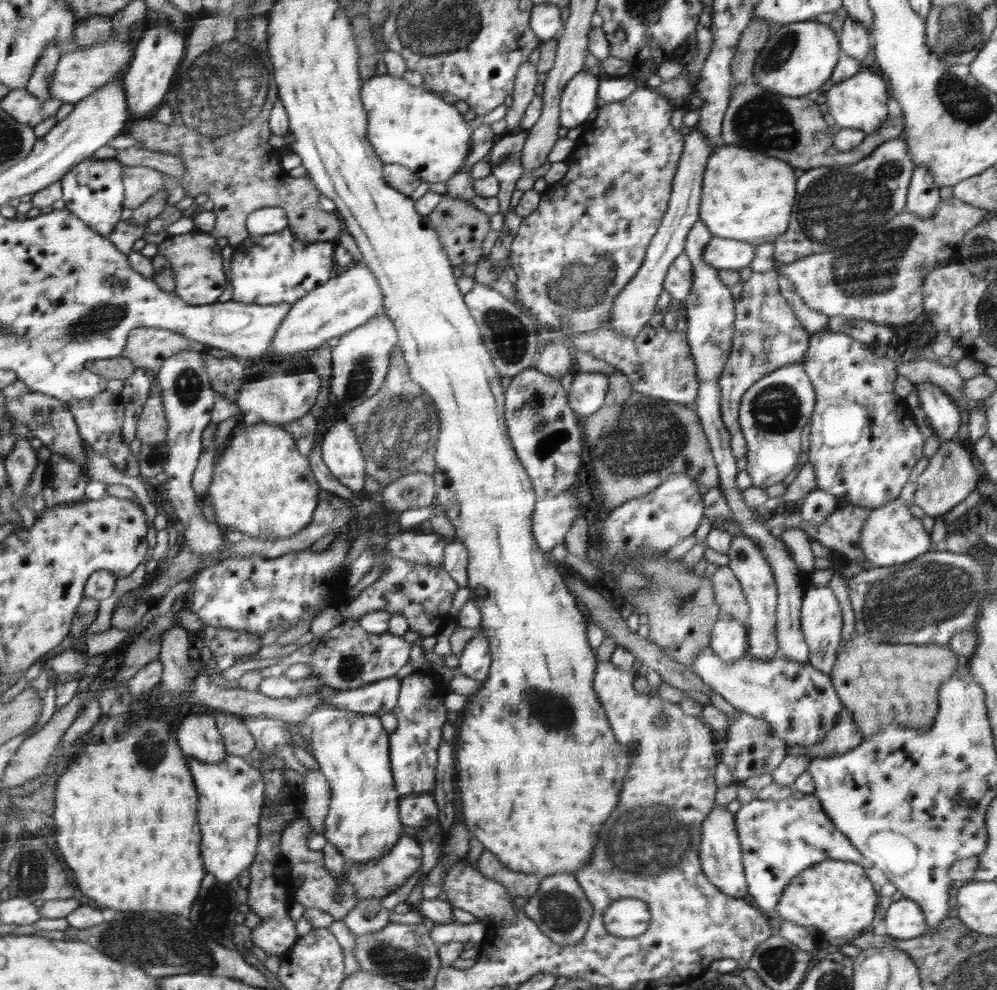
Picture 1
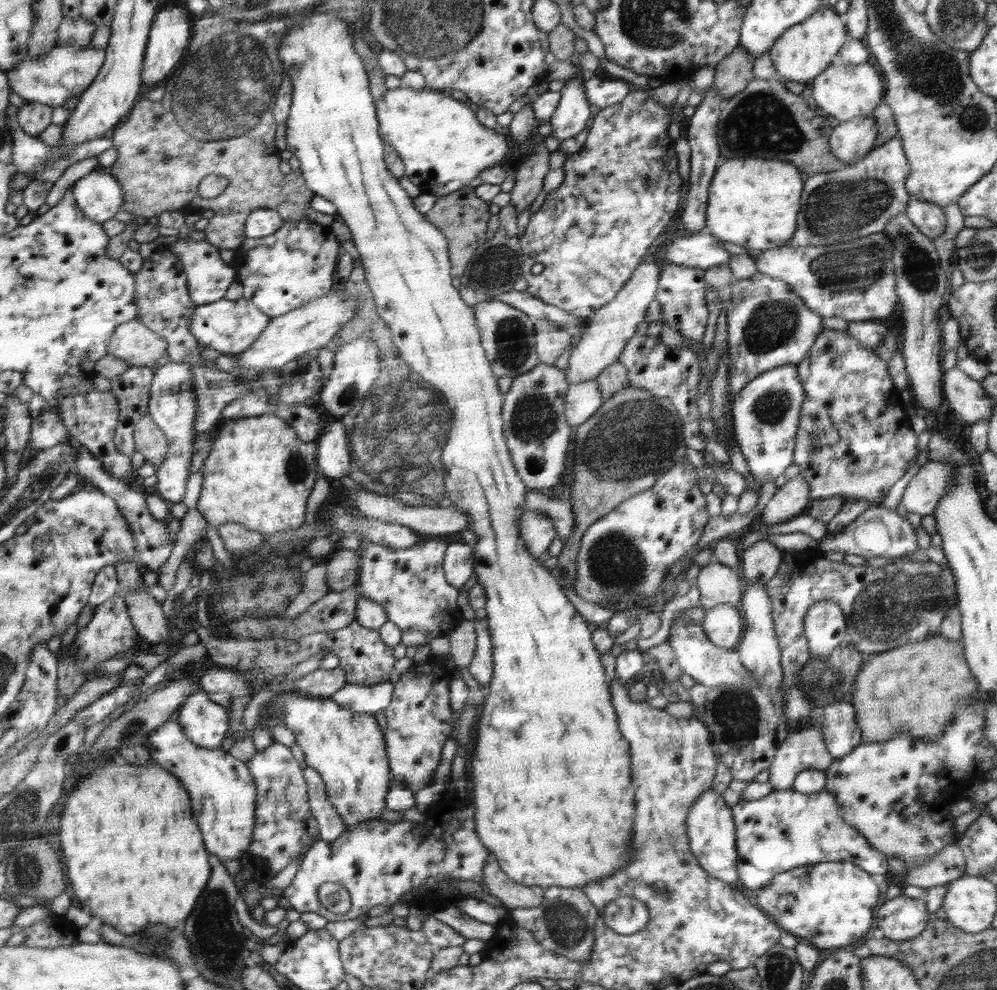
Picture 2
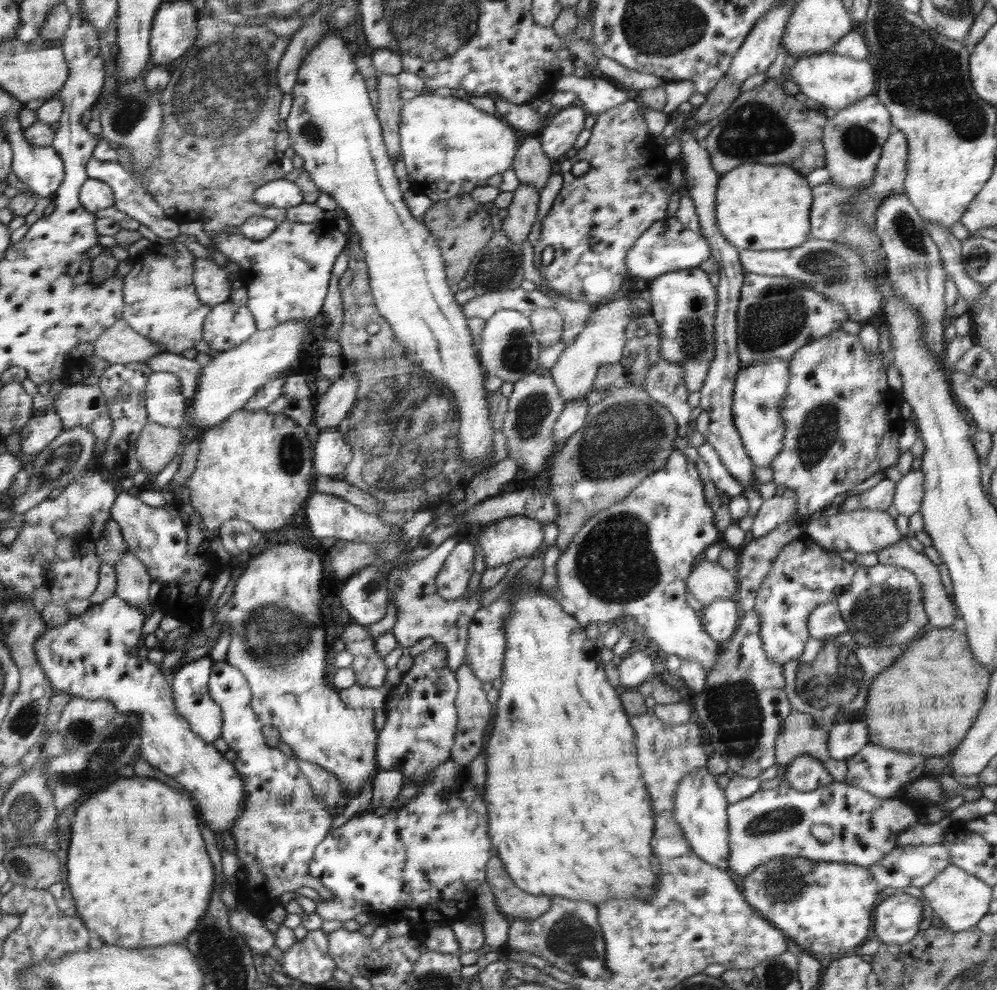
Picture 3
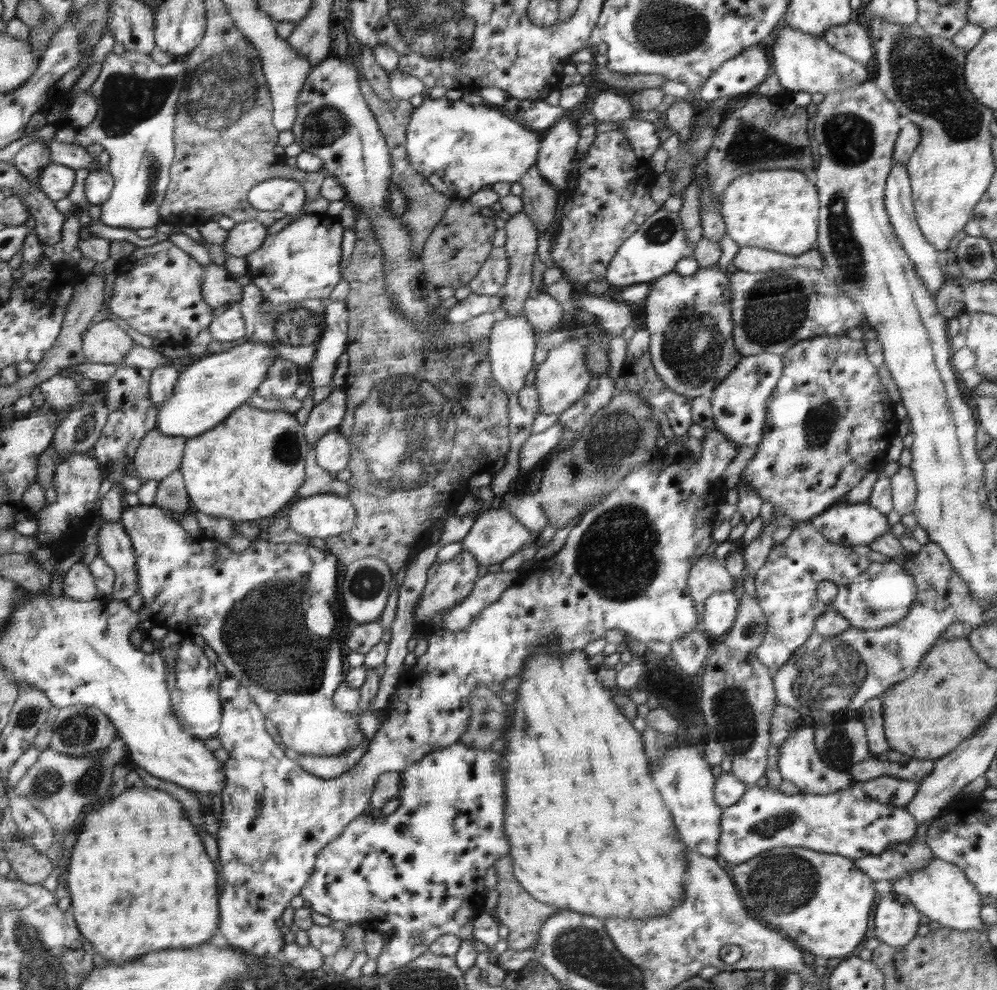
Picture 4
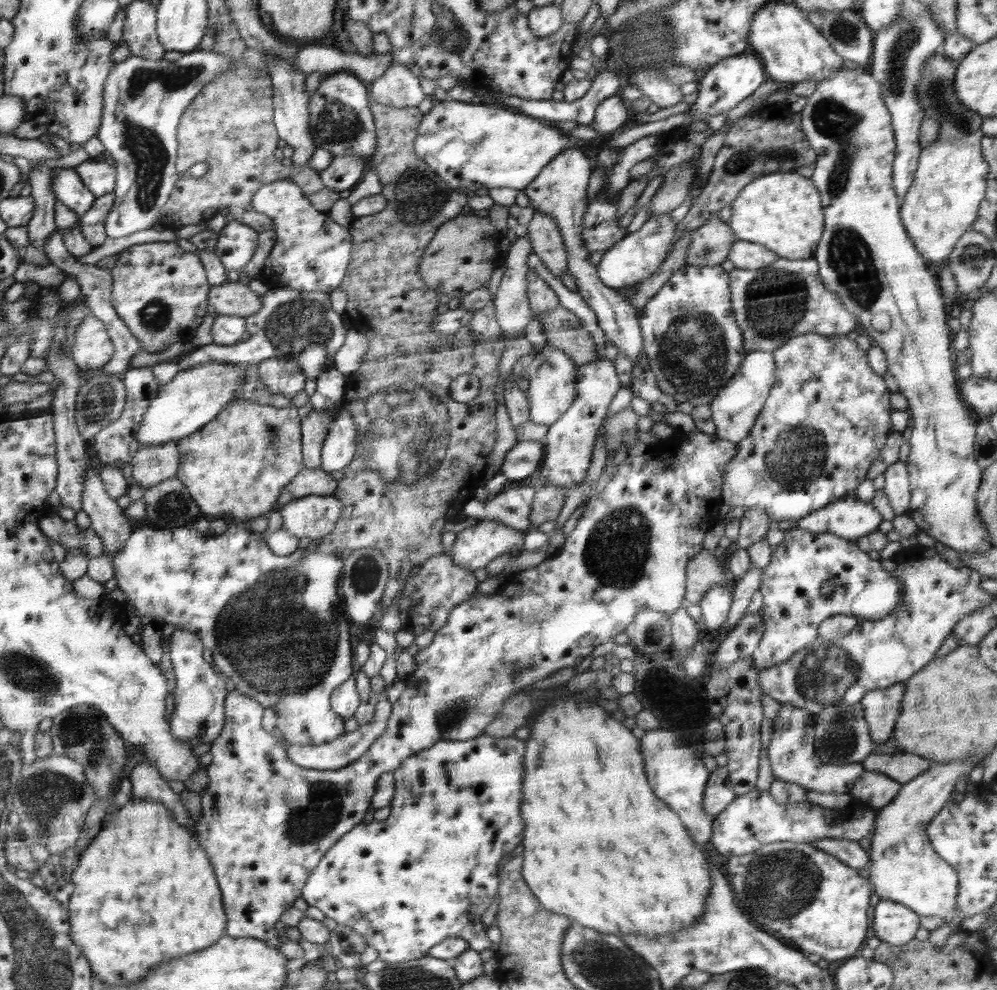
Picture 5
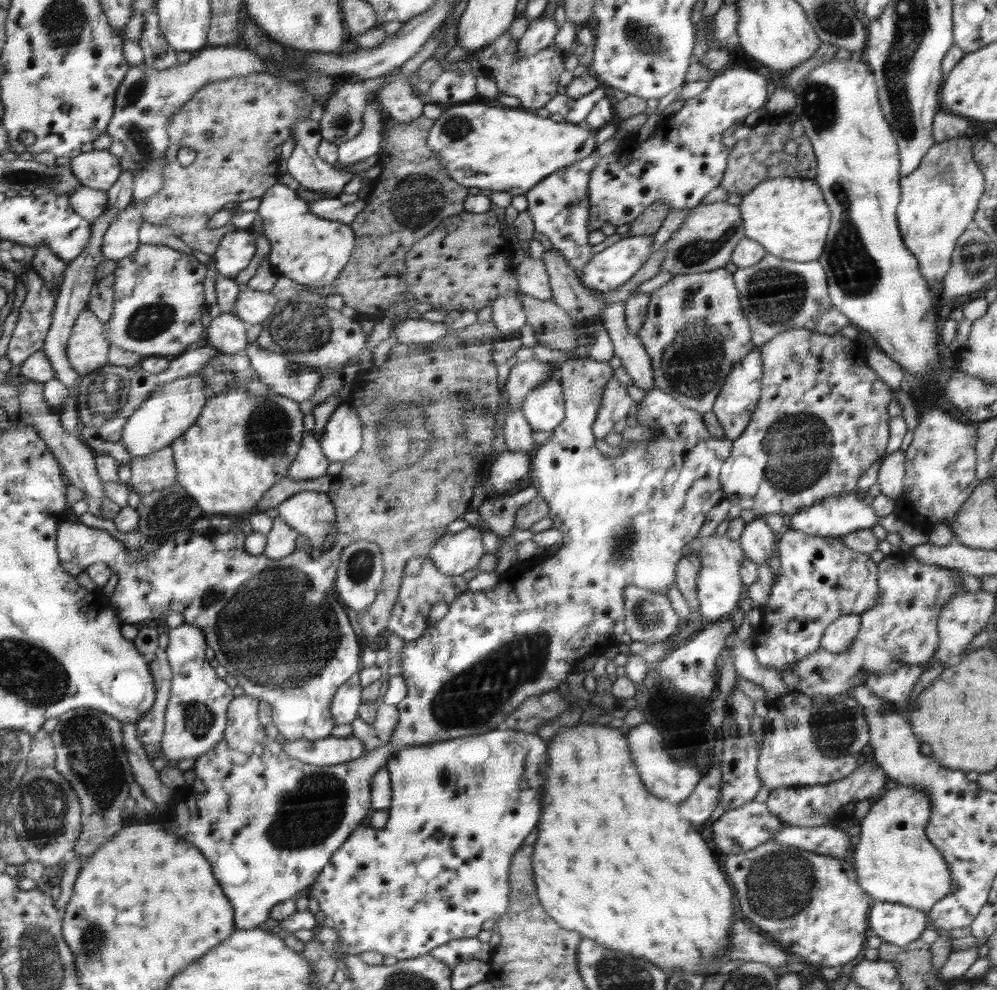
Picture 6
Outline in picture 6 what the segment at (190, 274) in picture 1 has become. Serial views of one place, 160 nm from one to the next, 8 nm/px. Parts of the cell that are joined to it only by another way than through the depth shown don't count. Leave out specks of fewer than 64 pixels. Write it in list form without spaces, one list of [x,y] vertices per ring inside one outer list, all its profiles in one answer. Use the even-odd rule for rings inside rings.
[[[248,289],[235,298],[234,316],[245,321],[248,326],[261,324],[276,310],[279,299],[270,291]]]

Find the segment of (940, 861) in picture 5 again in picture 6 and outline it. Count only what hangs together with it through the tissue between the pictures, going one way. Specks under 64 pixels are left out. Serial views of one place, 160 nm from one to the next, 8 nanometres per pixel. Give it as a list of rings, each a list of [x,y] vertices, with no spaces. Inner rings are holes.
[[[898,785],[877,800],[864,819],[858,821],[860,841],[855,847],[852,863],[859,886],[875,901],[901,903],[920,911],[929,912],[938,901],[951,892],[950,869],[938,849],[928,840],[925,830],[931,815],[929,796],[916,787]]]

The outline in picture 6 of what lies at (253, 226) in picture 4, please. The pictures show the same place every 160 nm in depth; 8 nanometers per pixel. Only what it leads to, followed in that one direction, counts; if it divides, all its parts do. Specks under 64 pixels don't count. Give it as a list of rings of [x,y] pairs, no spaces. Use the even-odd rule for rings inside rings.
[[[251,230],[229,232],[212,255],[220,275],[234,278],[255,255],[255,235]]]

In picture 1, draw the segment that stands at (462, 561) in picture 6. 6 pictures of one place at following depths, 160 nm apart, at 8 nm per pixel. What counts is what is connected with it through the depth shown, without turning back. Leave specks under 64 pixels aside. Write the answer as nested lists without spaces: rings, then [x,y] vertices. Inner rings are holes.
[[[565,492],[538,498],[533,515],[533,536],[542,552],[564,544],[566,533],[580,516],[580,498]]]

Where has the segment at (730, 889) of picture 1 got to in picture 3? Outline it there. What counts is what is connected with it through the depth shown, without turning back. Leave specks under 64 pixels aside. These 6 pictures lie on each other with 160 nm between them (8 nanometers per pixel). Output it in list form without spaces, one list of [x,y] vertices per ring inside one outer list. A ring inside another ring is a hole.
[[[706,766],[687,774],[675,794],[675,819],[681,825],[689,845],[704,862],[724,871],[728,869],[729,858],[728,805],[725,790],[718,787],[716,777],[707,771]]]

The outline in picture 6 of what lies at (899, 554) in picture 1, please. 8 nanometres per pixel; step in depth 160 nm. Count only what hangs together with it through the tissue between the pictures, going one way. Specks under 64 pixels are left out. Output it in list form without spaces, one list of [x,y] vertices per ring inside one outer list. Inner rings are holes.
[[[855,491],[830,496],[818,500],[812,506],[791,515],[790,526],[792,530],[806,532],[812,536],[840,538],[848,533],[872,529],[878,523],[879,516],[875,510],[860,500]]]

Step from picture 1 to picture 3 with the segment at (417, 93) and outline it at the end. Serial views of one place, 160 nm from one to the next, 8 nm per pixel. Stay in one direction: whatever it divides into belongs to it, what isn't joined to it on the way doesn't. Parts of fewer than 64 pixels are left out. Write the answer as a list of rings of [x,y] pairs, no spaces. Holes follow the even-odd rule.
[[[421,92],[412,99],[404,100],[400,116],[400,153],[411,180],[412,190],[430,197],[432,204],[460,194],[470,194],[478,188],[478,182],[484,182],[494,174],[508,171],[520,150],[520,138],[514,134],[510,126],[506,126],[505,121],[495,114],[482,112],[472,103],[468,104],[466,97],[444,97],[435,92]]]

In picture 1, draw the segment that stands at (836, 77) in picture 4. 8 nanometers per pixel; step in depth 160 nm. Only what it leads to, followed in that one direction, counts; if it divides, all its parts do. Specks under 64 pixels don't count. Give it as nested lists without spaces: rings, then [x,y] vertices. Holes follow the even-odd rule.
[[[871,64],[861,68],[854,76],[842,82],[827,83],[823,93],[827,98],[824,105],[825,112],[830,113],[836,120],[836,129],[855,128],[869,135],[874,134],[886,122],[887,102],[891,97],[888,84]]]

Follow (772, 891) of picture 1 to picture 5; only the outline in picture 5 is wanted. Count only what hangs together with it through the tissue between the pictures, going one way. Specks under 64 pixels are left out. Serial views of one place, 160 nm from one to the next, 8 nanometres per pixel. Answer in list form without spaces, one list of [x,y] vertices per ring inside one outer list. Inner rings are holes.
[[[754,789],[737,796],[713,820],[713,835],[710,843],[727,856],[742,856],[757,851],[761,845],[780,843],[786,840],[808,843],[822,838],[860,842],[873,836],[877,810],[855,801],[843,809],[827,808],[812,803],[779,803],[768,790]]]

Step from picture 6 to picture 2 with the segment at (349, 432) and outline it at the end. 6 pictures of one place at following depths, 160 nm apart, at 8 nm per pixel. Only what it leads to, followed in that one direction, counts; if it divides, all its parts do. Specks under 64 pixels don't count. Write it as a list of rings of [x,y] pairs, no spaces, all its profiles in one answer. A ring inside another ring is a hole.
[[[338,420],[322,432],[318,439],[318,468],[328,479],[350,474],[350,446],[343,421]]]

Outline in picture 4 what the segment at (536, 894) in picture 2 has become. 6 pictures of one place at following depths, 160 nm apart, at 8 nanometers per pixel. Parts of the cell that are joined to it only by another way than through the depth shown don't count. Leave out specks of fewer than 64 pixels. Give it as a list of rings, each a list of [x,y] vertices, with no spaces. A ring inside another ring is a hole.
[[[503,856],[493,866],[498,877],[496,891],[498,891],[500,898],[498,898],[498,905],[493,910],[492,915],[500,925],[504,924],[509,930],[509,936],[506,939],[508,949],[524,951],[536,948],[538,946],[538,936],[541,935],[541,930],[545,926],[546,920],[557,915],[560,909],[557,906],[550,906],[550,904],[535,900],[526,892],[525,888],[522,888],[520,882],[514,877],[511,856]]]

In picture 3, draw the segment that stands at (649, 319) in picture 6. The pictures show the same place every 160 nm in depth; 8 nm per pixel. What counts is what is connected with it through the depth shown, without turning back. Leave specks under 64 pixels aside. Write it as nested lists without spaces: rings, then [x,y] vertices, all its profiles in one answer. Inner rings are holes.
[[[692,267],[682,271],[667,272],[657,276],[648,286],[651,294],[651,315],[660,326],[660,356],[662,360],[678,363],[684,371],[684,386],[690,394],[702,389],[707,372],[715,355],[715,314],[717,311],[717,290],[710,283],[710,275],[700,267]]]

